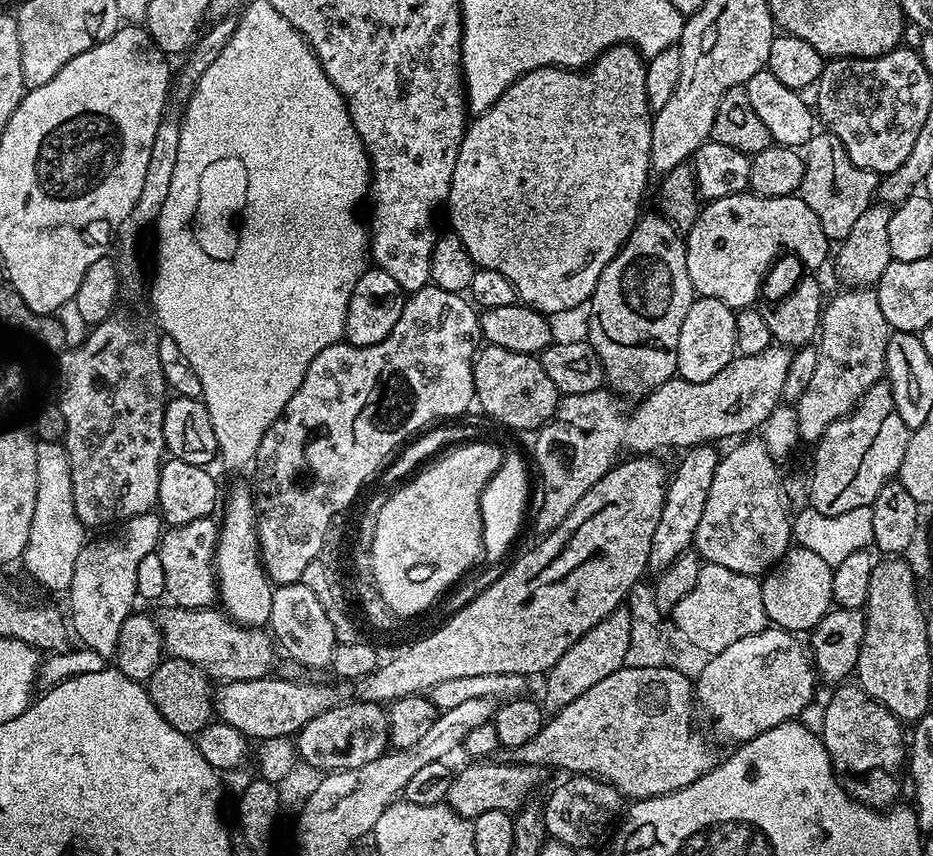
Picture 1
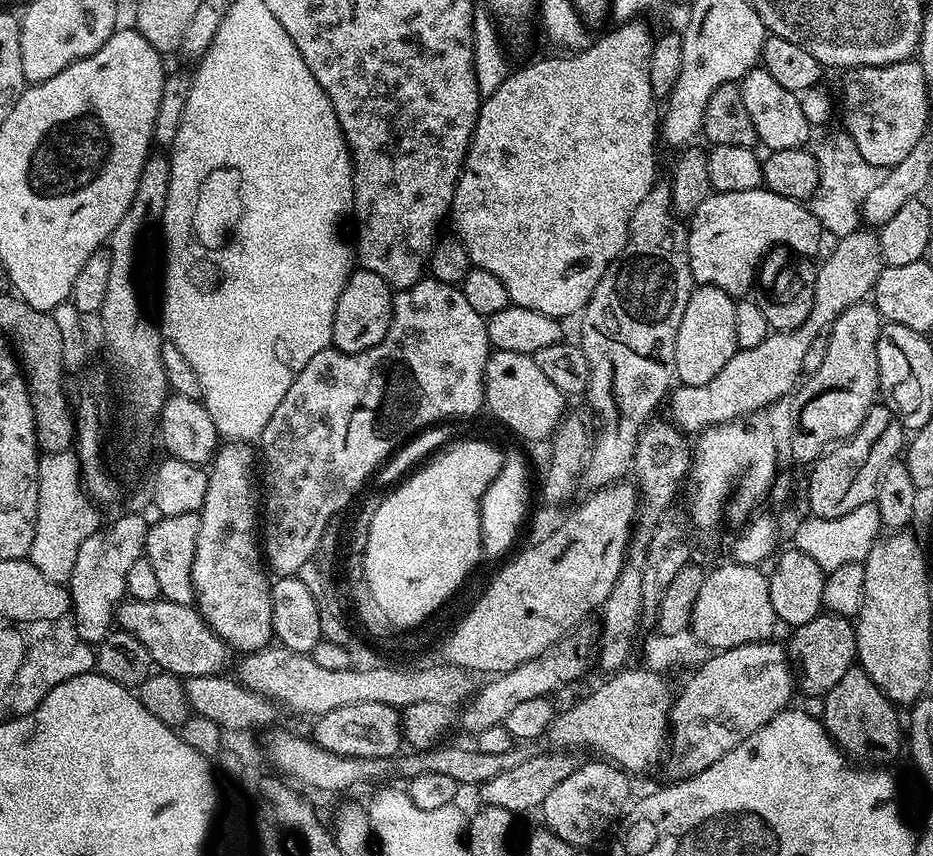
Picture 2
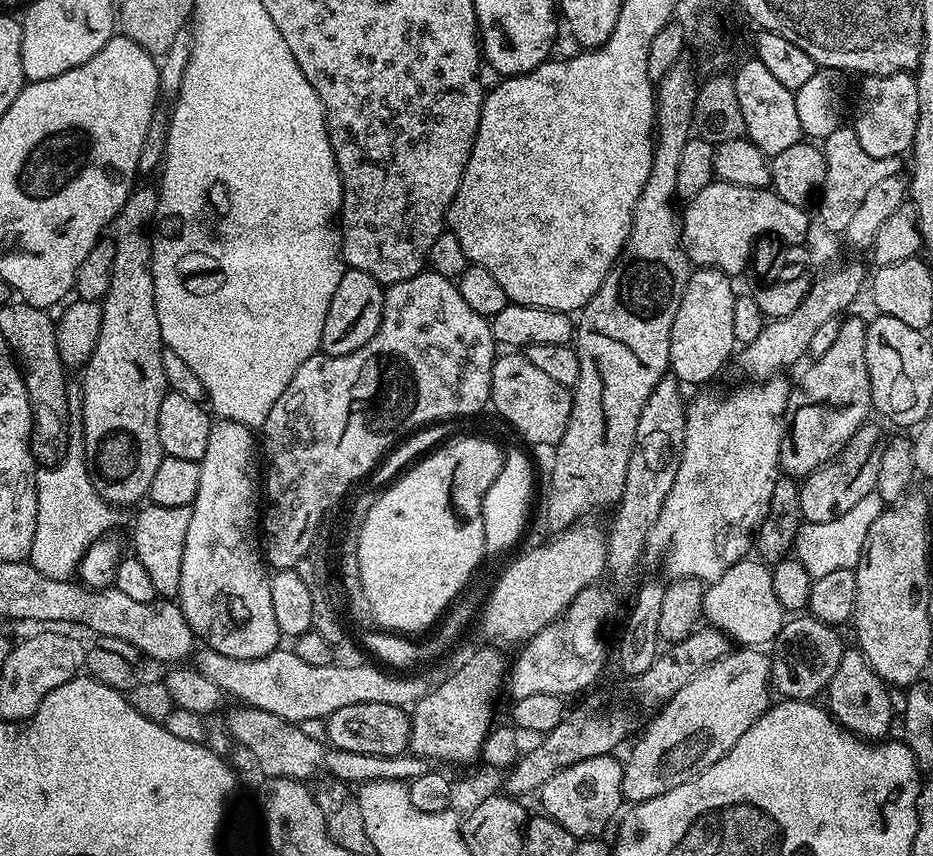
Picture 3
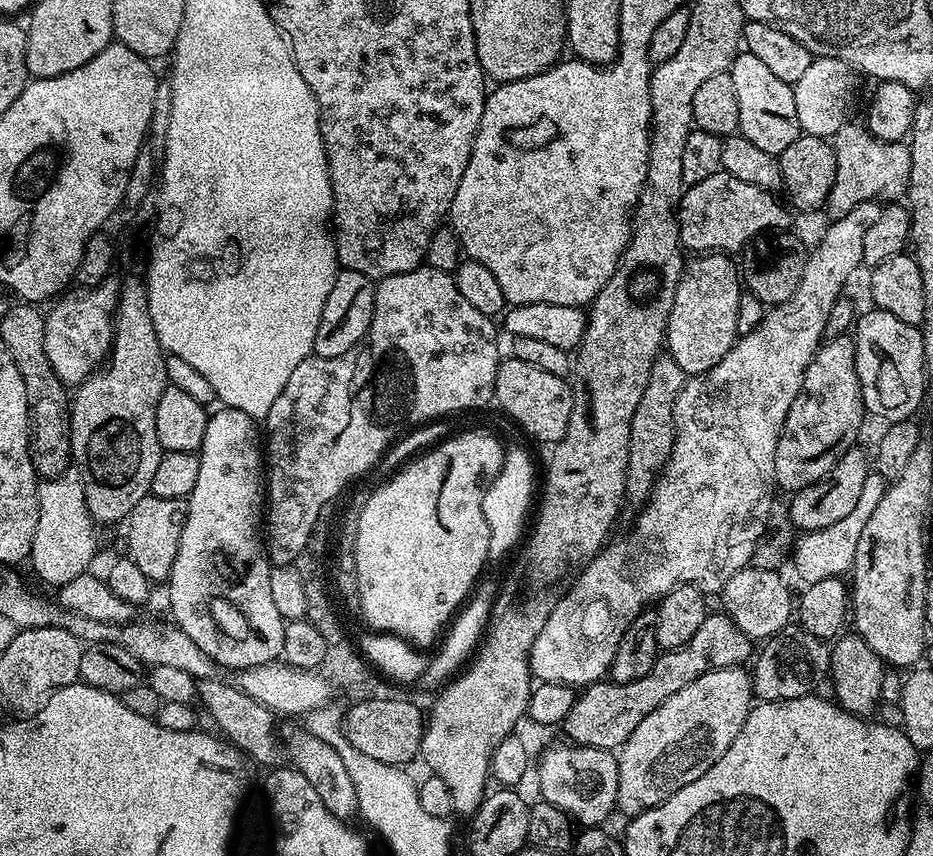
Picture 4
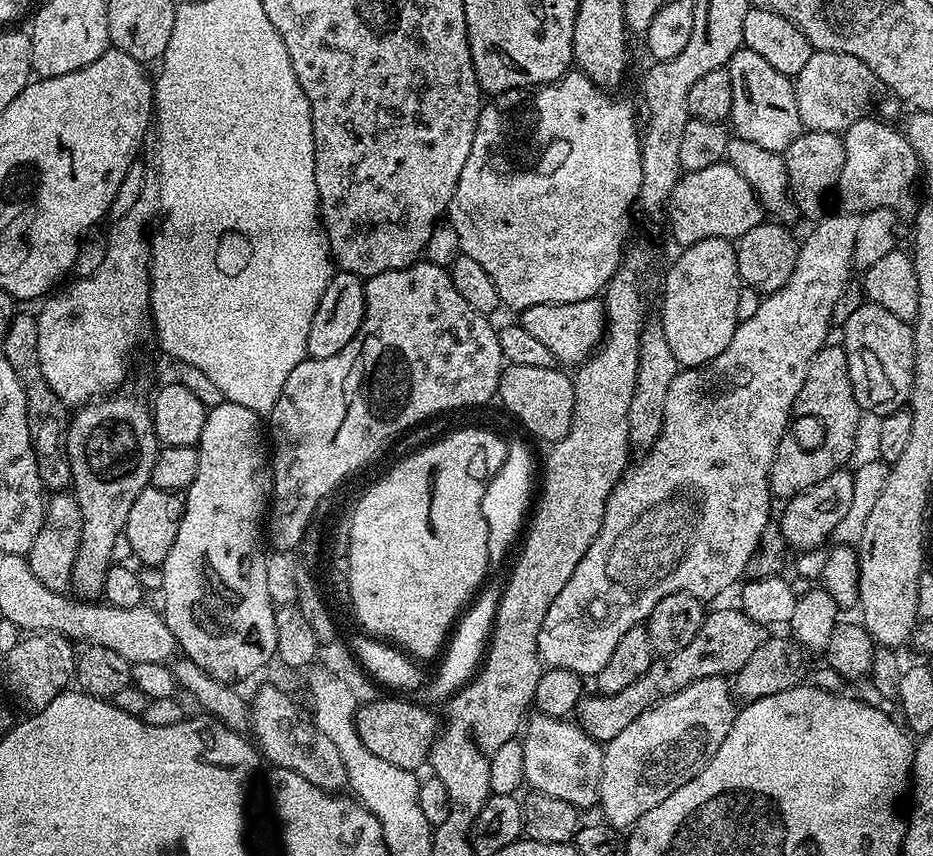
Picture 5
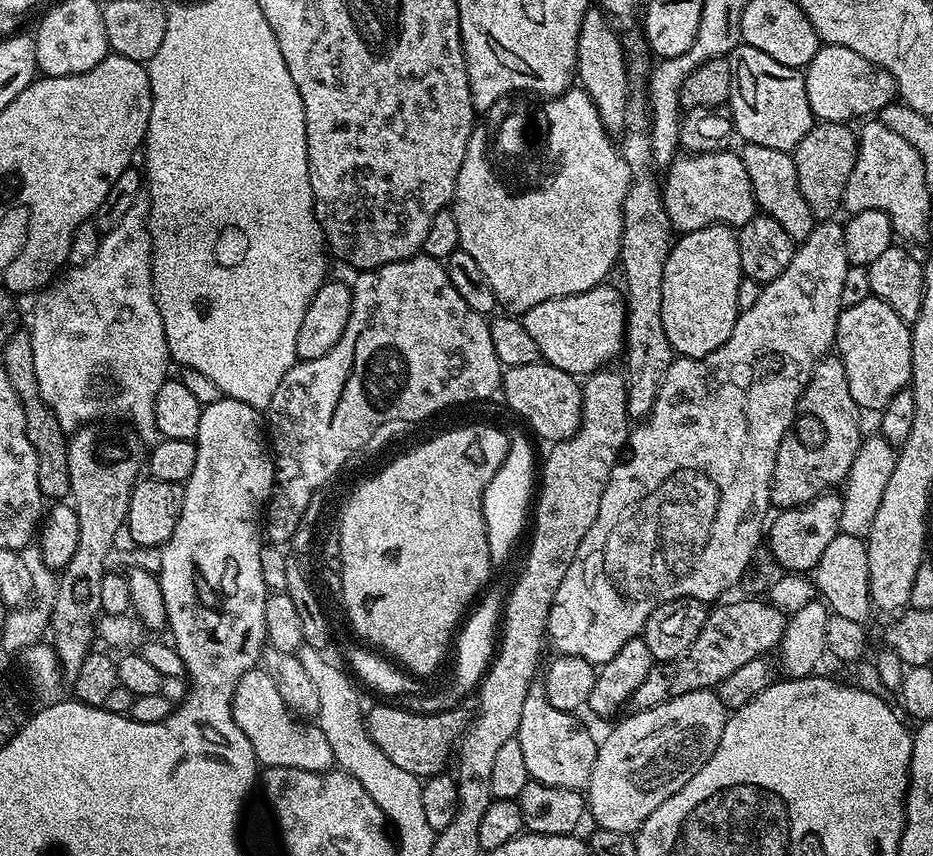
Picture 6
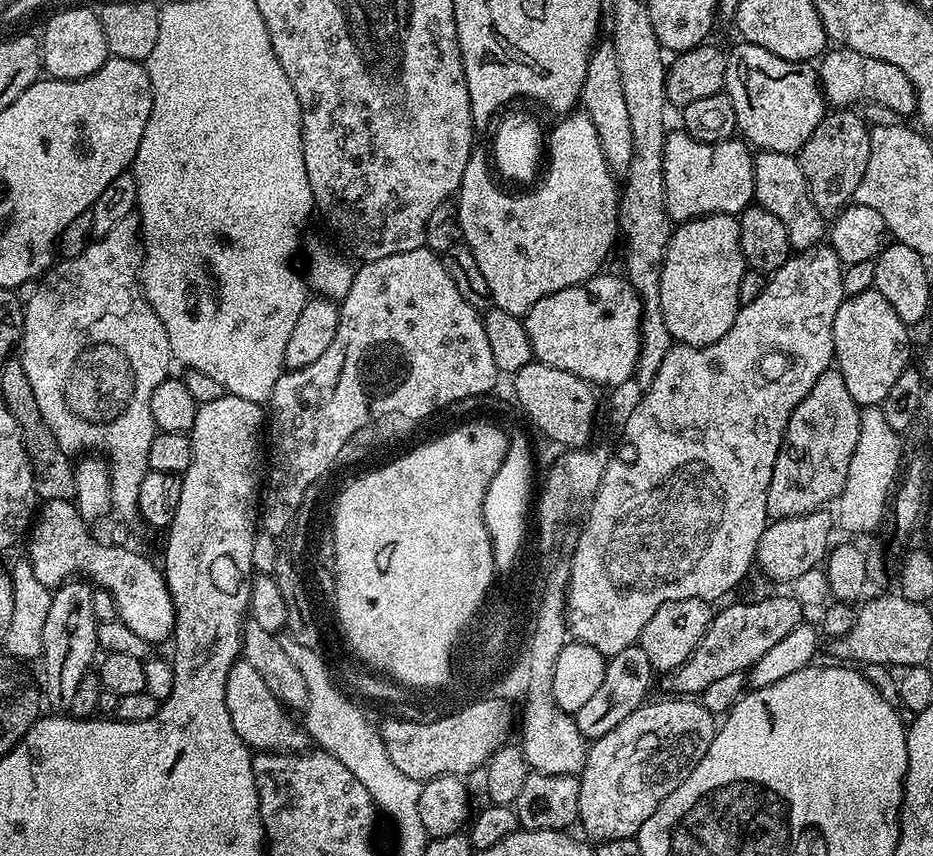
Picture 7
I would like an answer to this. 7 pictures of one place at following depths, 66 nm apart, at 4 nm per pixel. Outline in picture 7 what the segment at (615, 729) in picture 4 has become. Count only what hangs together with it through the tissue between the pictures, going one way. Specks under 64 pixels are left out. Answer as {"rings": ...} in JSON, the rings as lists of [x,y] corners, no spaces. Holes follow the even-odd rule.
{"rings":[[[773,594],[766,602],[735,602],[729,608],[717,611],[708,624],[702,642],[690,654],[690,658],[674,672],[663,677],[665,693],[680,698],[692,698],[704,692],[710,682],[717,678],[727,678],[729,674],[747,673],[754,667],[758,658],[766,654],[786,634],[790,634],[805,619],[806,612],[799,600],[791,594]]]}

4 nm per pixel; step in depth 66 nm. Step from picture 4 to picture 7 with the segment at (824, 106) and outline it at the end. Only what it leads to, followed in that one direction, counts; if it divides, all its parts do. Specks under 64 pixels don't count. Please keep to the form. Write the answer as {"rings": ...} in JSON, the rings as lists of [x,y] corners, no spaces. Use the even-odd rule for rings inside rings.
{"rings":[[[843,46],[829,49],[819,61],[818,75],[825,101],[834,108],[850,108],[854,103],[874,102],[888,106],[899,116],[913,115],[916,111],[916,91],[905,72],[878,58],[858,54]]]}

